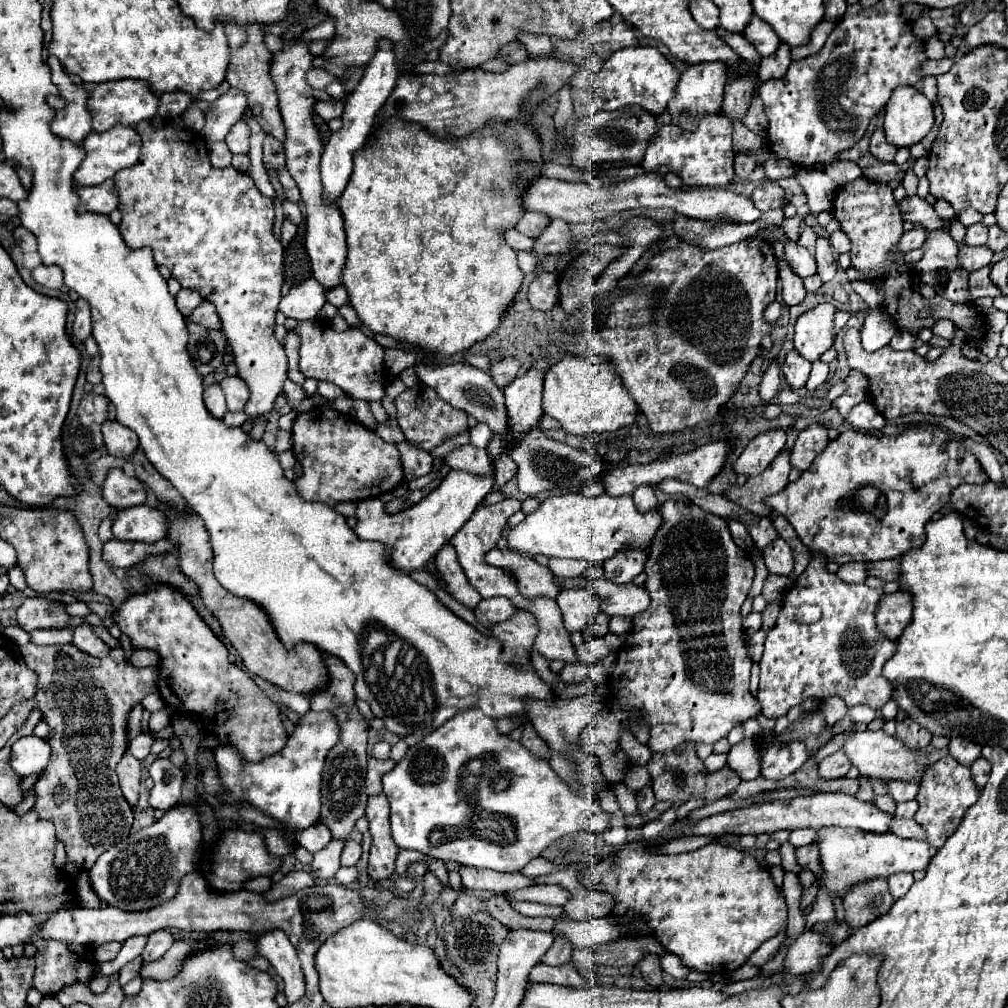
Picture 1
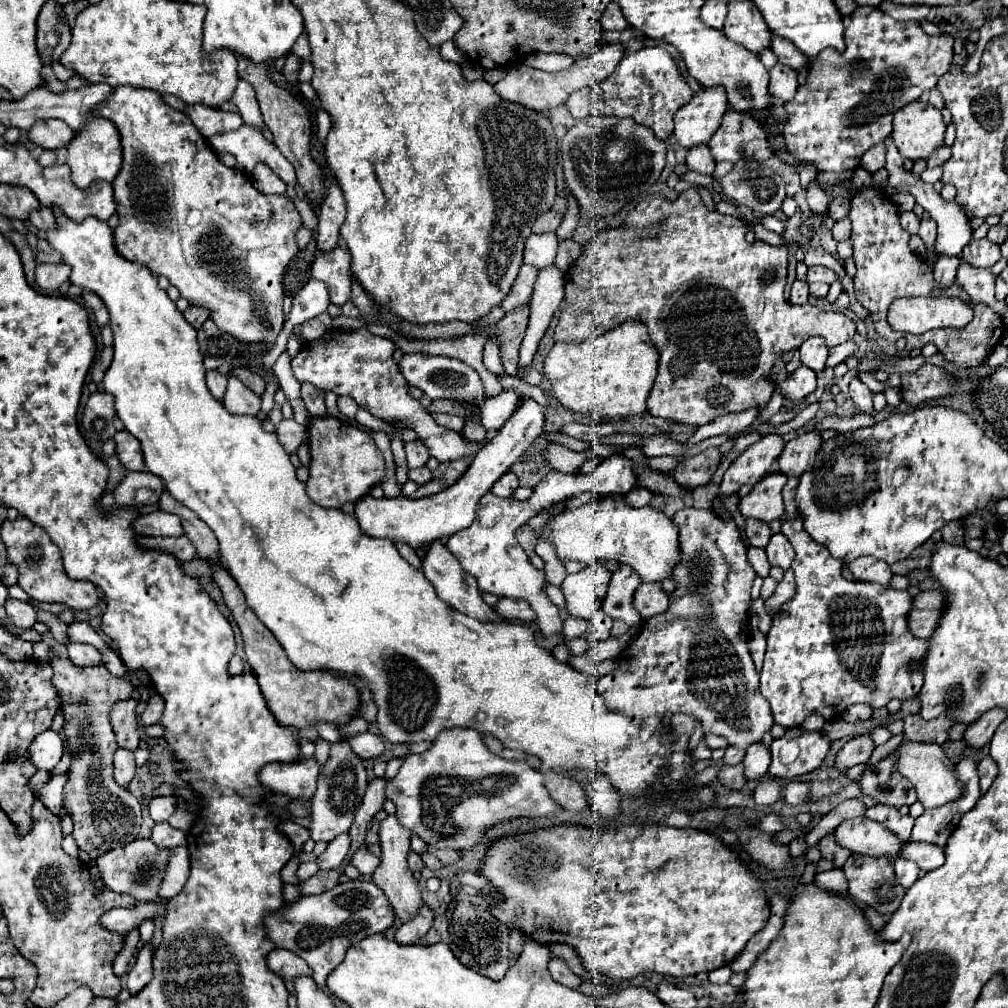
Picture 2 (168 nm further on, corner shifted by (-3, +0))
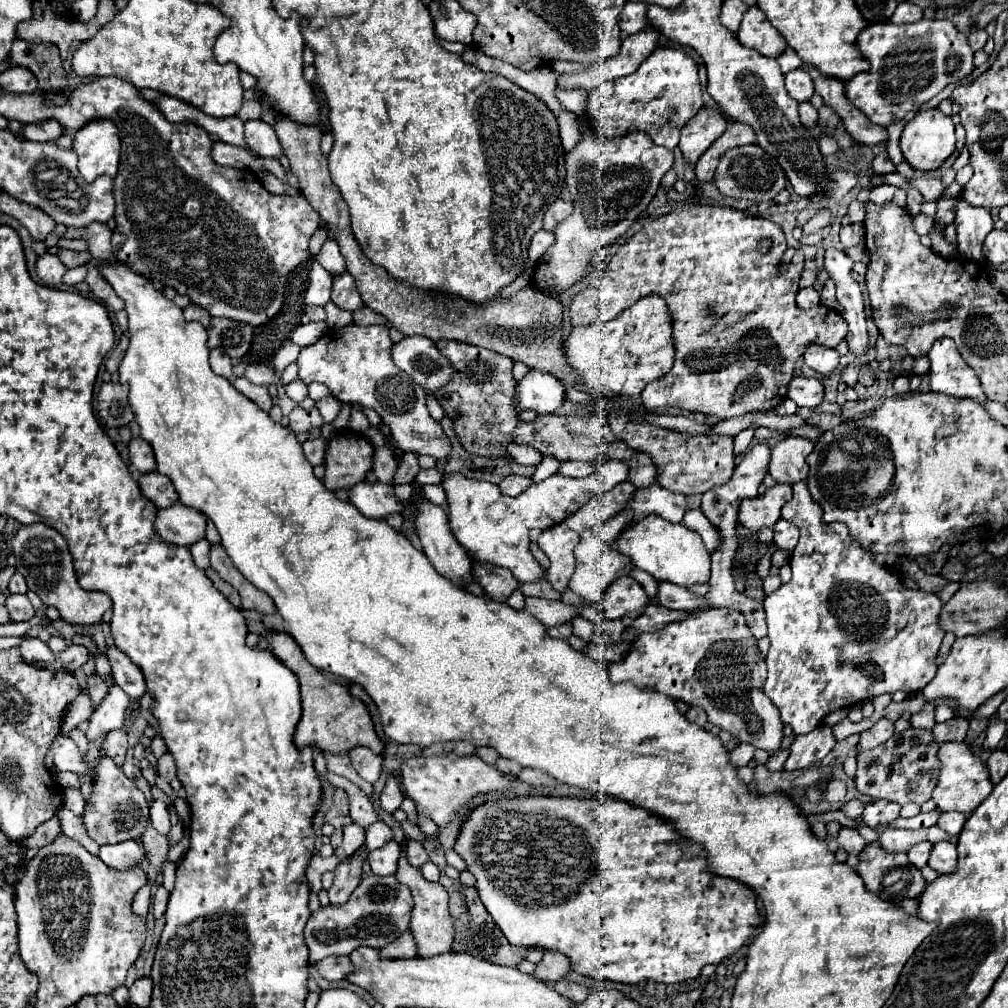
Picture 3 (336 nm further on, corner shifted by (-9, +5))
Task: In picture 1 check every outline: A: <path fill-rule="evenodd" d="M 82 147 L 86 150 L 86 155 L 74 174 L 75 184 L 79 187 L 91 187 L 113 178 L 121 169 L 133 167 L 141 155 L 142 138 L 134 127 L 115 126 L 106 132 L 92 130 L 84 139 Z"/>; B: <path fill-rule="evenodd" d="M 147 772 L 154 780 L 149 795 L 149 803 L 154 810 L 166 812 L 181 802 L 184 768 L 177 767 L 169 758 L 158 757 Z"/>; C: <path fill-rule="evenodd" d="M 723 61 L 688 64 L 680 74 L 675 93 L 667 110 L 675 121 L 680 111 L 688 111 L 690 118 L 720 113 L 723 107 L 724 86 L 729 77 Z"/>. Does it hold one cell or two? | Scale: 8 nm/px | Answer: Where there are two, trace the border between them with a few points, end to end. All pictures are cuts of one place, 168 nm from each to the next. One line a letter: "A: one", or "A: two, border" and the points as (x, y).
A: one
B: one
C: one

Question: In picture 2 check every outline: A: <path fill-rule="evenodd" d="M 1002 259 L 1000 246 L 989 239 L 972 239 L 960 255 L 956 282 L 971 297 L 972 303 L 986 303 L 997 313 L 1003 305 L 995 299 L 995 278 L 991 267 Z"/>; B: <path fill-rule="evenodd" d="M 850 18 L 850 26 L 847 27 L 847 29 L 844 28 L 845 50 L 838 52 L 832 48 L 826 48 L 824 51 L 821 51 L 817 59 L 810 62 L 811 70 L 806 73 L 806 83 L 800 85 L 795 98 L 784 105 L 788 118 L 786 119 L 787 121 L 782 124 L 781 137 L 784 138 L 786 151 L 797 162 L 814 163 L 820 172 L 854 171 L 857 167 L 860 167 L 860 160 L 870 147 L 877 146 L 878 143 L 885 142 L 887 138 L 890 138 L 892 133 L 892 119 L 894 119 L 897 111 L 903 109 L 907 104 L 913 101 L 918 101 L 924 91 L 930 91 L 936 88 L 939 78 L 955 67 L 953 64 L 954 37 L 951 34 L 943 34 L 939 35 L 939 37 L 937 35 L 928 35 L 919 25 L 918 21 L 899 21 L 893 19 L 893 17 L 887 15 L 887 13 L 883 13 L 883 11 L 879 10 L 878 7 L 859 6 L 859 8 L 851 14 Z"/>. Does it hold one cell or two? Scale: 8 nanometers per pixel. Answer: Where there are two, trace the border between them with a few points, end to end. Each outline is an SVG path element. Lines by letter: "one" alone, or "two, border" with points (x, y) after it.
A: two, border (960, 259), (976, 267), (990, 268)
B: one

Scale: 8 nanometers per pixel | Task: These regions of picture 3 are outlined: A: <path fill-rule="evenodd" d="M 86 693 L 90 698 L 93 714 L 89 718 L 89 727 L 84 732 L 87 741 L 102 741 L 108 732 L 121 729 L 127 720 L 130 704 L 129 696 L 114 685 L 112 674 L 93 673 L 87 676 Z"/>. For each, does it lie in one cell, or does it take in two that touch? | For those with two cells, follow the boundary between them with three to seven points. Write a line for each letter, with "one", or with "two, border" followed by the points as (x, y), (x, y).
A: two, border (114, 685), (103, 698), (93, 711)

